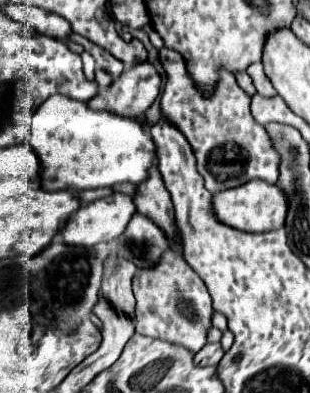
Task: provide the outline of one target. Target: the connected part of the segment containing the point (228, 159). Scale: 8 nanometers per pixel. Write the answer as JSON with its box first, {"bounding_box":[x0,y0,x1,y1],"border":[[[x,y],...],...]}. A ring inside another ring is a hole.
{"bounding_box":[159,49,279,193],"border":[[[159,49],[159,61],[165,69],[165,87],[161,99],[161,113],[173,121],[173,125],[187,137],[197,159],[197,171],[205,179],[205,189],[209,193],[219,193],[233,189],[251,179],[263,179],[275,183],[279,179],[277,151],[265,127],[259,125],[251,115],[251,97],[237,85],[235,77],[227,71],[221,71],[221,81],[213,97],[205,97],[193,85],[187,75],[185,61],[173,49]]]}

